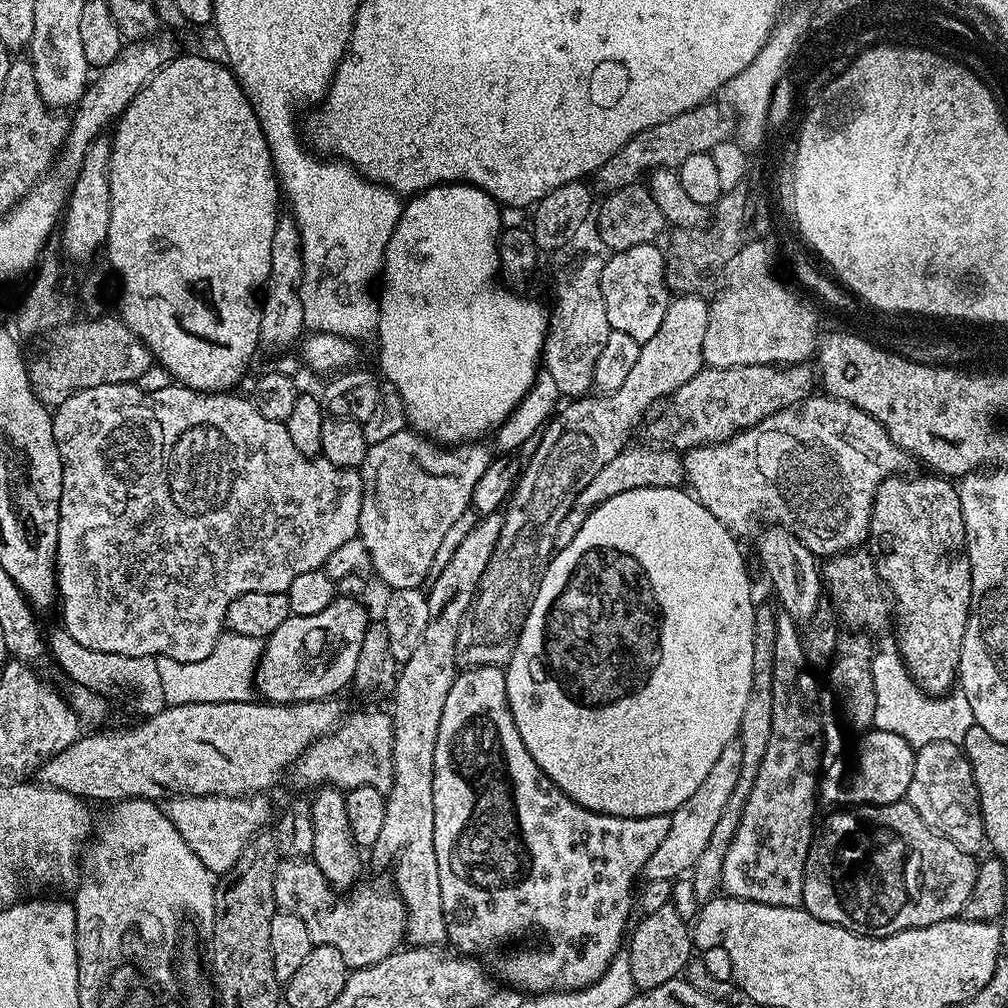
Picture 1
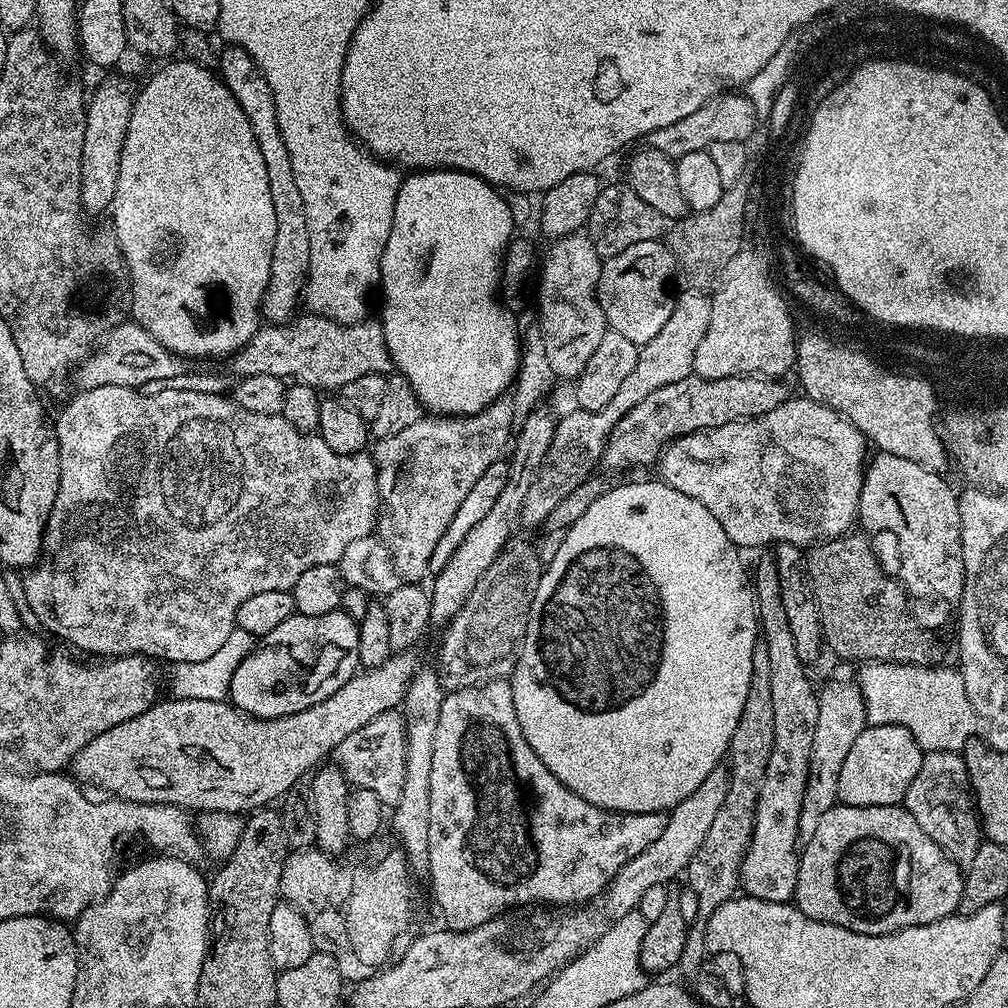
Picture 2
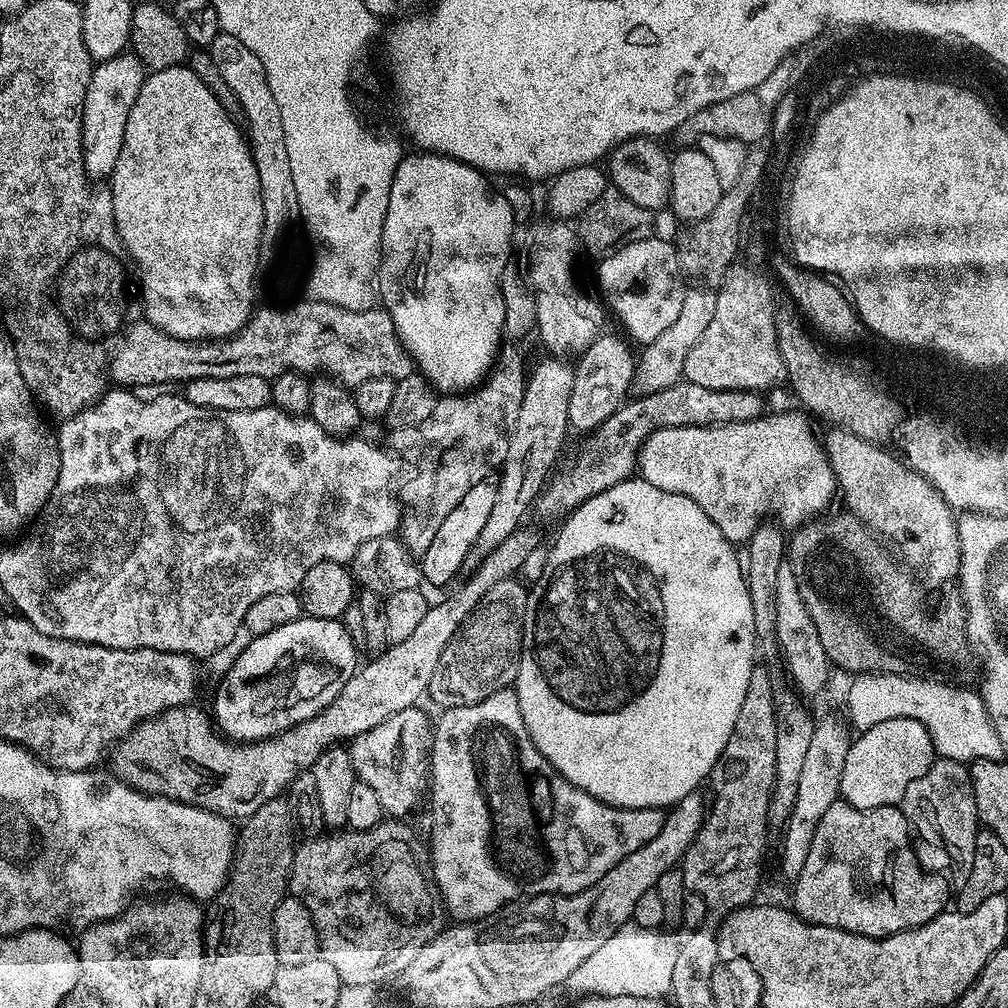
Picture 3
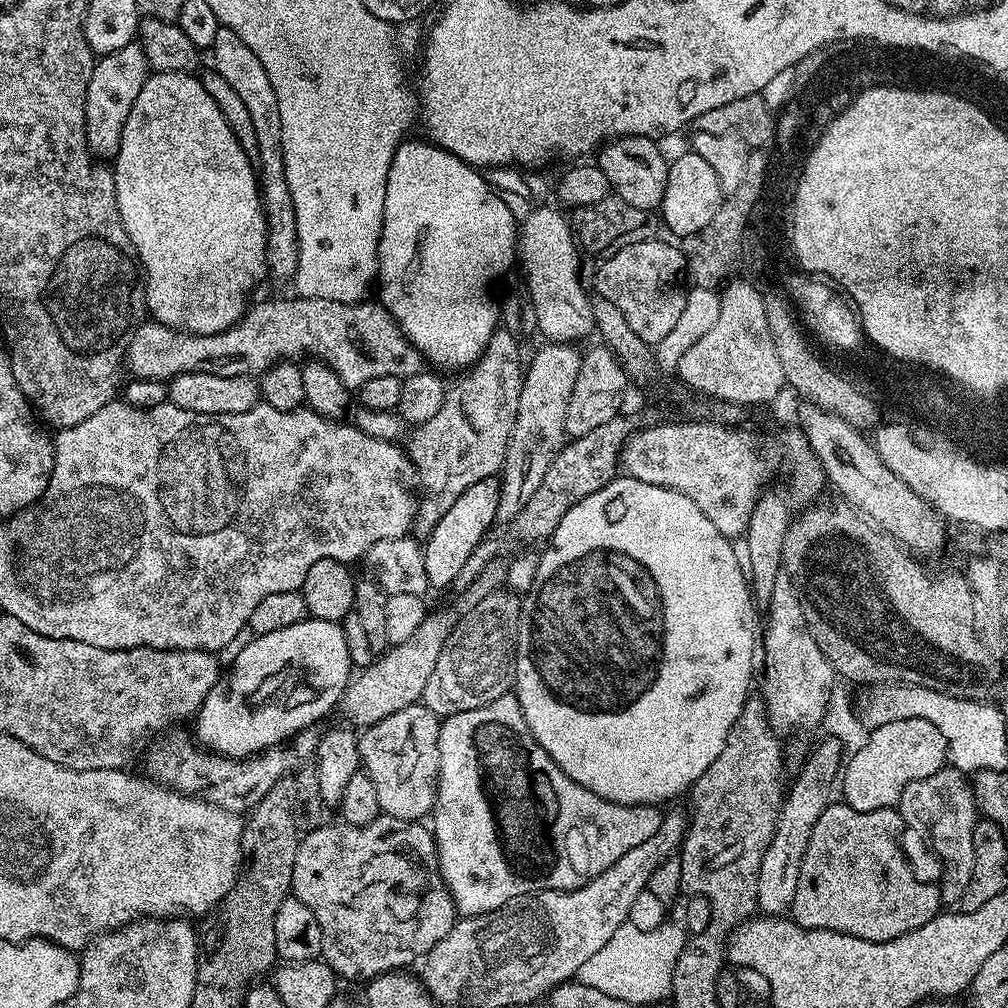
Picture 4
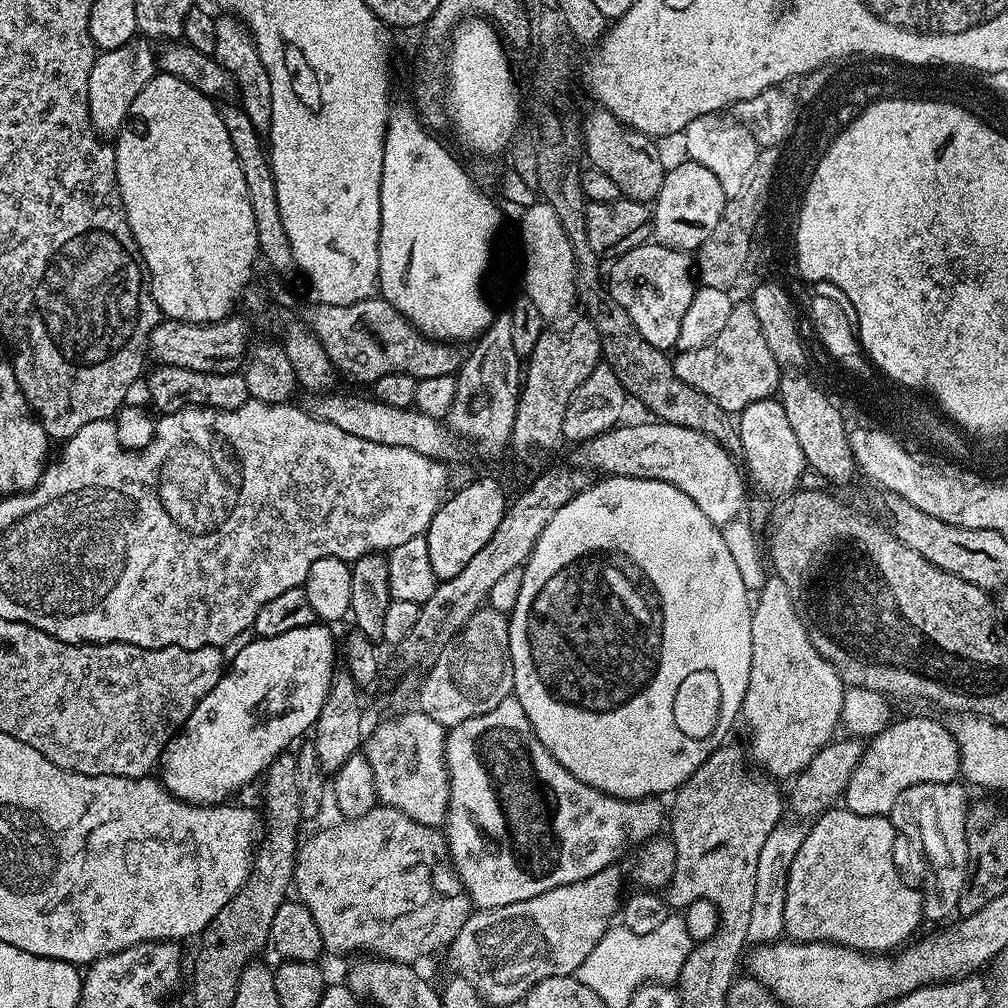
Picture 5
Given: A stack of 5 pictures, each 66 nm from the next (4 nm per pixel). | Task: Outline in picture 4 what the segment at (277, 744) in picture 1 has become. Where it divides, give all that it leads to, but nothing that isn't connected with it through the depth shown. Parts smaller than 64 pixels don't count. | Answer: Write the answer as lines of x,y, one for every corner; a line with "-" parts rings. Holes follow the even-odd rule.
505,559
491,560
470,586
461,589
455,608
431,611
422,622
422,626
418,626
418,630
414,630
414,634
406,638
406,642
391,645
387,652
373,659
372,663
363,669
344,690
342,709
344,708
345,718
349,720
345,721
363,730
368,725
382,722
382,718
417,703
423,697
426,682
430,682
430,674
434,674
438,655
441,654
442,646
453,632
454,626
460,621
461,616
478,606
482,599
503,587
507,572
508,564
-
315,727
304,728
283,746
268,748
247,758
221,758
201,750
191,739
188,741
184,736
172,736
154,745
145,754
142,772
153,784
160,784
183,796
194,796
198,800
217,804
222,810
247,814
258,802
262,802
262,798
266,798
266,794
270,794
279,780
291,777
297,768
315,757
321,738
321,733
316,731

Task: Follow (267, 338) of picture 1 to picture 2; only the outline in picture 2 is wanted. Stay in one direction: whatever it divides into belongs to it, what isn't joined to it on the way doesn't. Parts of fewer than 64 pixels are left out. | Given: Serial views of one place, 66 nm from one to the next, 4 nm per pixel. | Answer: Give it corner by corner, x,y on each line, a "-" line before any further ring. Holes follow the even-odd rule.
224,46
218,52
218,75
242,106
246,118
250,118
250,126
254,126
254,138
258,138
262,159
266,162
266,178
270,178
270,198
274,201
278,230
274,230
270,278
260,300
260,310
265,321
286,324
297,315
296,303
301,303
310,266
310,226
306,226
306,202
302,202
298,182
294,182
294,166
290,166
290,153
286,151
286,142
282,142
282,130
278,130
274,94
270,94
270,86
254,58
250,58
246,50

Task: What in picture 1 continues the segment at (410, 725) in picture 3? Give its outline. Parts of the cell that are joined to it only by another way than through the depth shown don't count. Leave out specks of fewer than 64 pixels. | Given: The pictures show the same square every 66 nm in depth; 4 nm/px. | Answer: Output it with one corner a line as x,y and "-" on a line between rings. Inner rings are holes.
356,712
353,716
345,715
337,728
316,740
297,758
290,769
292,784
296,788
319,790
325,786
347,790
358,786
374,786
379,792
387,793
394,778
394,726
391,715
384,712

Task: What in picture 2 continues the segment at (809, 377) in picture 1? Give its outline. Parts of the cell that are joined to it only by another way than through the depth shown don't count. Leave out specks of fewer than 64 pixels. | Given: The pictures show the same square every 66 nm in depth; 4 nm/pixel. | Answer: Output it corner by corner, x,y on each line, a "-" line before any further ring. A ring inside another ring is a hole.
698,375
687,376
679,382
670,382
654,394
646,394
634,410
630,410
614,426
604,451
603,467
612,472
623,468
636,468
657,459
673,440
695,432
707,432
710,428
726,426
735,420
749,420
774,410
782,401
789,399
790,392
776,378
763,376
727,376
707,380

